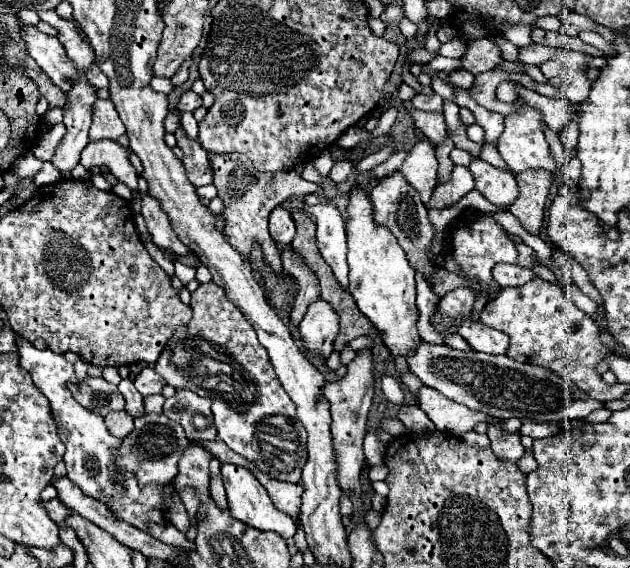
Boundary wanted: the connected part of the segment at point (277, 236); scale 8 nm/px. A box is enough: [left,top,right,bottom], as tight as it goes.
[270,206,296,246]

